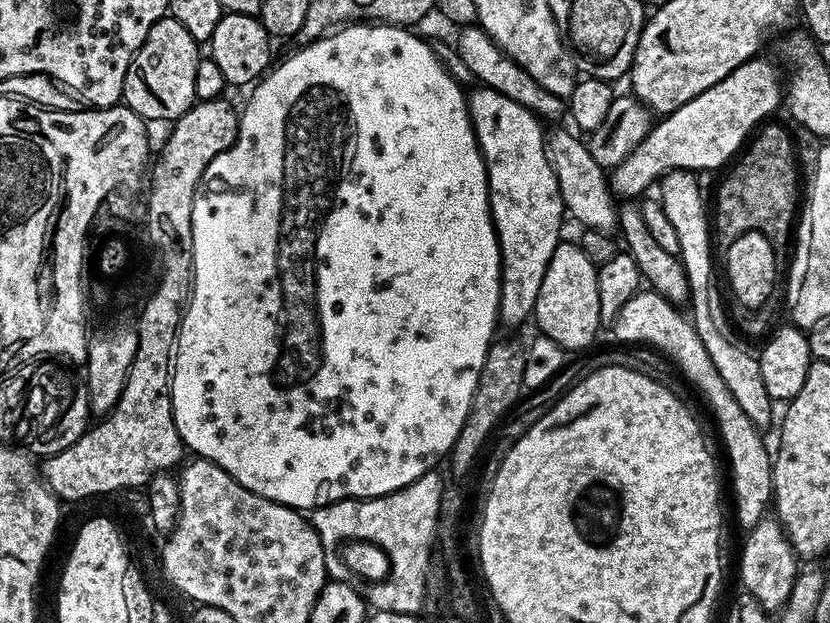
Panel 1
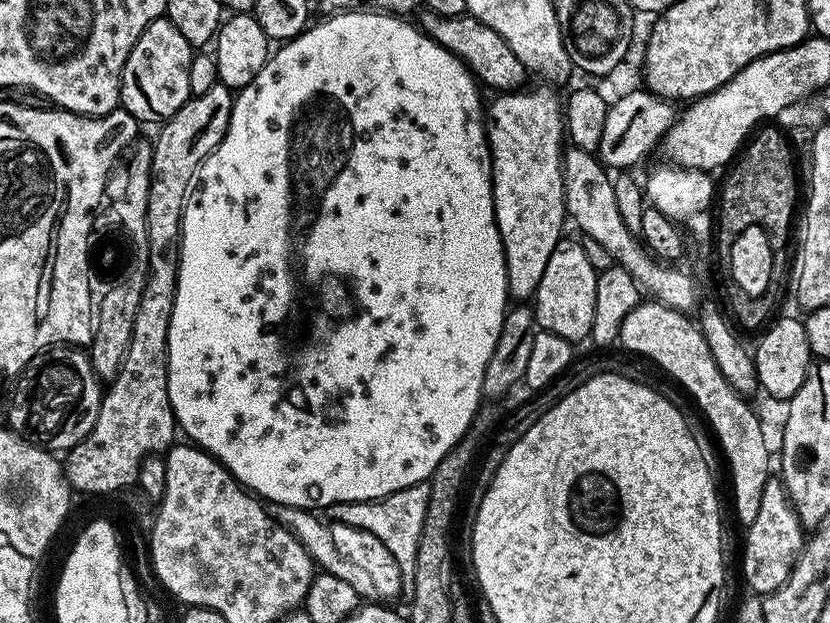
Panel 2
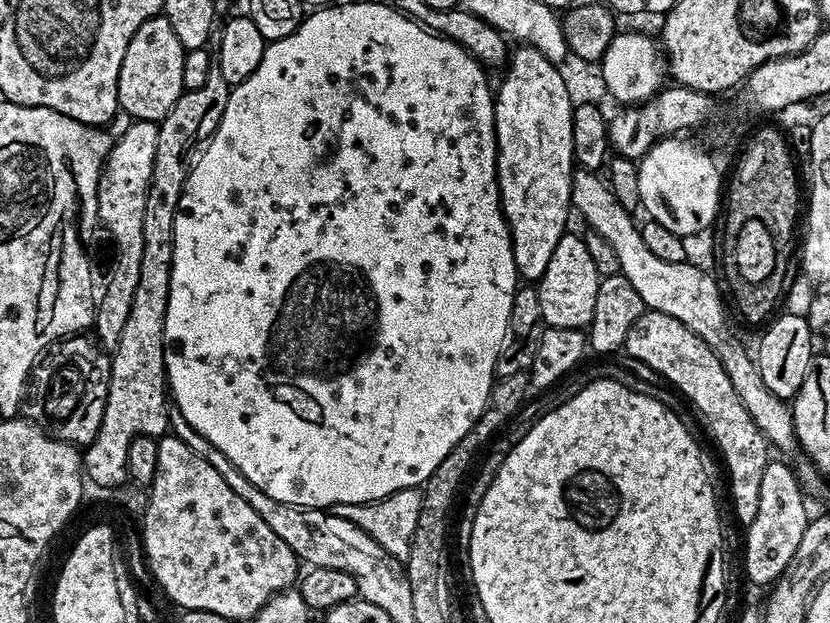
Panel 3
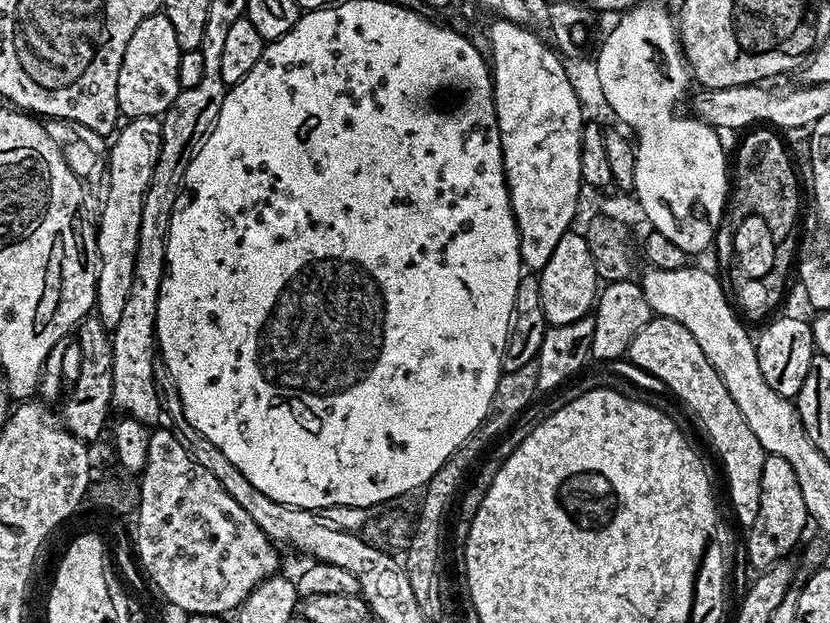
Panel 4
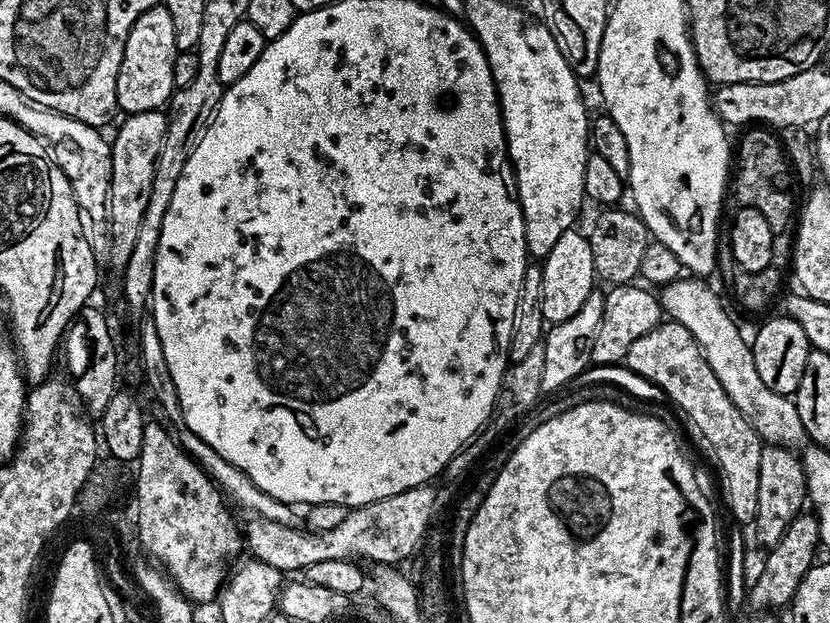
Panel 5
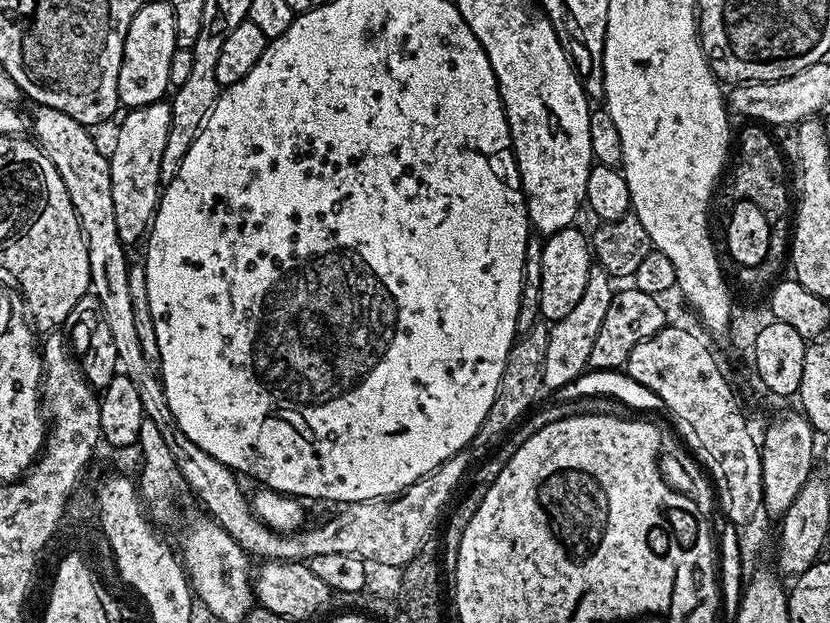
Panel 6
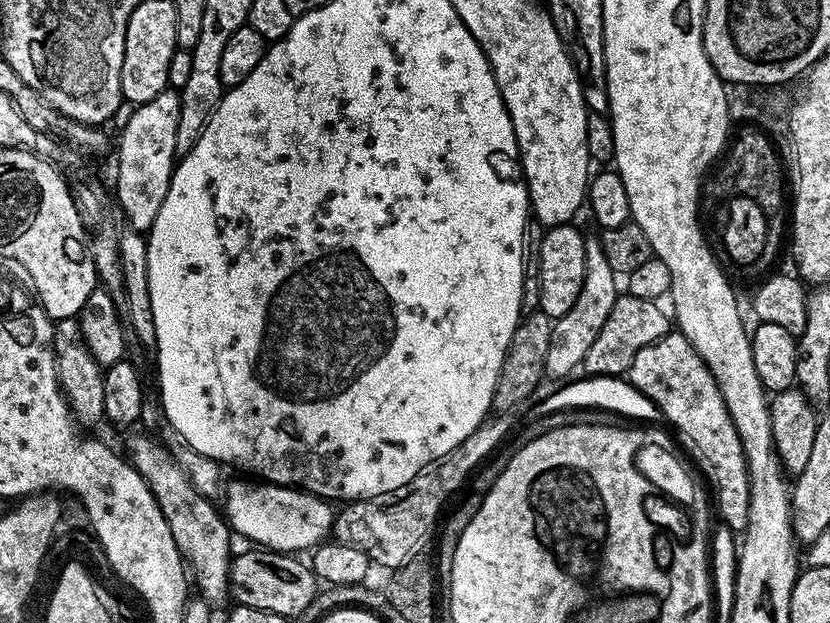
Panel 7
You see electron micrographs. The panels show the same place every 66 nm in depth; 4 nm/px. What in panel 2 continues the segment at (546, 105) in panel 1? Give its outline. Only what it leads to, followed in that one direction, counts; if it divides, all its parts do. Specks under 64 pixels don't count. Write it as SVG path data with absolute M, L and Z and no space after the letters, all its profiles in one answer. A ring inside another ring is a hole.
M427 8L417 15L416 20L421 31L427 33L432 40L439 42L443 48L450 49L467 65L479 83L483 85L485 83L494 89L494 92L503 94L519 91L525 85L523 83L528 78L527 68L518 61L513 50L503 41L502 36L491 30L490 26L486 26L481 20L467 14L450 19L436 15Z

